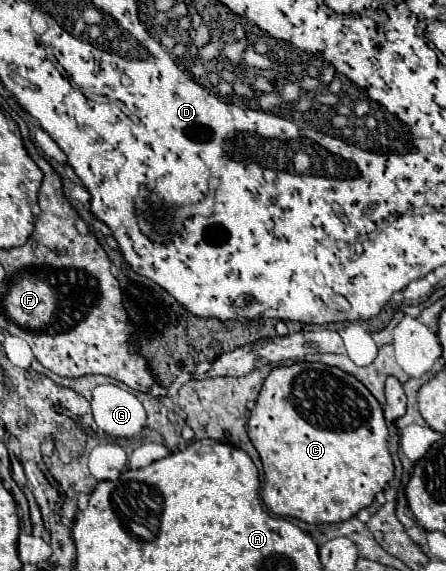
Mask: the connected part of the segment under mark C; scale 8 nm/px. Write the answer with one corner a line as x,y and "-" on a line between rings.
297,362
293,366
285,366
285,368
273,368
271,374
265,378
263,382
263,388
259,392
259,398
255,402
255,408
251,410
251,416
249,416
249,438
255,446
255,450
259,452
261,456
261,462
263,462
263,472
265,472
265,486
263,486
263,504
277,516
291,516
291,518
299,518
303,522
309,522
309,524
333,524
333,522
345,522
349,518
353,518
361,508
367,508
373,500
375,500
375,494
385,490
385,486
393,480
393,460
391,460
391,454
387,450
387,428
385,428
385,418
383,418
383,408
381,404
377,402
377,398
351,374
339,370
339,368
333,368
333,366
327,366
327,364
321,364
321,362

